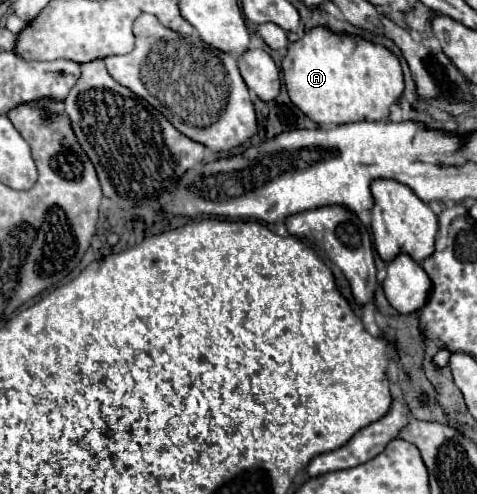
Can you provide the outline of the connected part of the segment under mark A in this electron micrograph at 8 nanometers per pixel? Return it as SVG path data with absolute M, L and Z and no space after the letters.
M315 26L301 40L289 42L287 56L281 62L283 80L291 102L317 124L349 124L361 120L383 120L389 106L403 94L403 72L399 58L383 44L361 40L349 32L333 32L325 26Z

